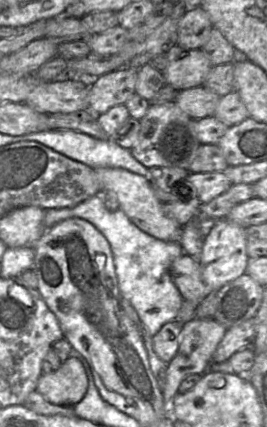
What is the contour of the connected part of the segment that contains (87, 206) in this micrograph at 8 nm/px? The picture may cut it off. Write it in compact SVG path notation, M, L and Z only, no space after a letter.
M99 193L72 208L45 210L44 225L47 230L70 218L87 220L105 236L113 254L120 294L134 307L150 336L153 337L164 324L176 319L183 298L172 281L170 266L183 253L198 260L204 243L199 222L192 218L182 227L180 243L159 240L140 230L121 209L109 211Z

